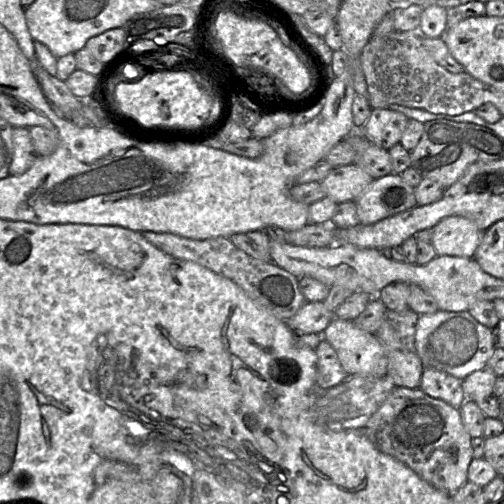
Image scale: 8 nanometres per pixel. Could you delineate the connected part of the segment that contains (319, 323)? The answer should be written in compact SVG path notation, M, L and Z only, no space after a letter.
M306 302L285 323L297 335L320 334L335 318L335 312L327 310L322 302Z

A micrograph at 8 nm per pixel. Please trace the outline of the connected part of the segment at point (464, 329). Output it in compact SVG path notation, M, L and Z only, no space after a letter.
M438 310L432 314L419 315L415 345L424 369L442 371L460 380L487 366L496 349L493 329L479 323L469 311Z

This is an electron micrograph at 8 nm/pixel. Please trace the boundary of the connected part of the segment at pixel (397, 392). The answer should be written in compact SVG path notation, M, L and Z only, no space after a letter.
M395 387L358 430L379 451L402 462L448 495L454 495L468 482L468 468L473 460L472 437L464 428L460 409L430 397L420 388Z

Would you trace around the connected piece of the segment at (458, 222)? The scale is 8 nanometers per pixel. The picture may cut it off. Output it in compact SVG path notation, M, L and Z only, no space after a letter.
M449 216L432 228L431 244L437 256L474 259L483 233L471 220L461 216Z

